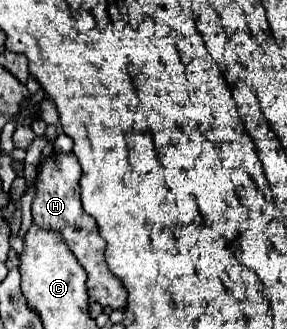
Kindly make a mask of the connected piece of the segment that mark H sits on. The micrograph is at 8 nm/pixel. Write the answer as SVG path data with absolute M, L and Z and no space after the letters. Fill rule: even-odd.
M52 153L52 157L42 163L38 167L38 179L36 179L36 195L34 195L34 203L32 203L32 217L36 223L40 223L40 227L48 227L48 229L58 229L64 243L70 247L70 251L74 253L74 257L78 259L78 263L84 267L88 279L86 279L86 287L88 287L88 297L90 301L100 303L102 307L110 307L114 309L122 309L124 307L124 287L120 287L120 281L108 271L108 265L104 261L104 249L106 243L102 241L96 221L82 209L80 203L80 163L72 153Z

